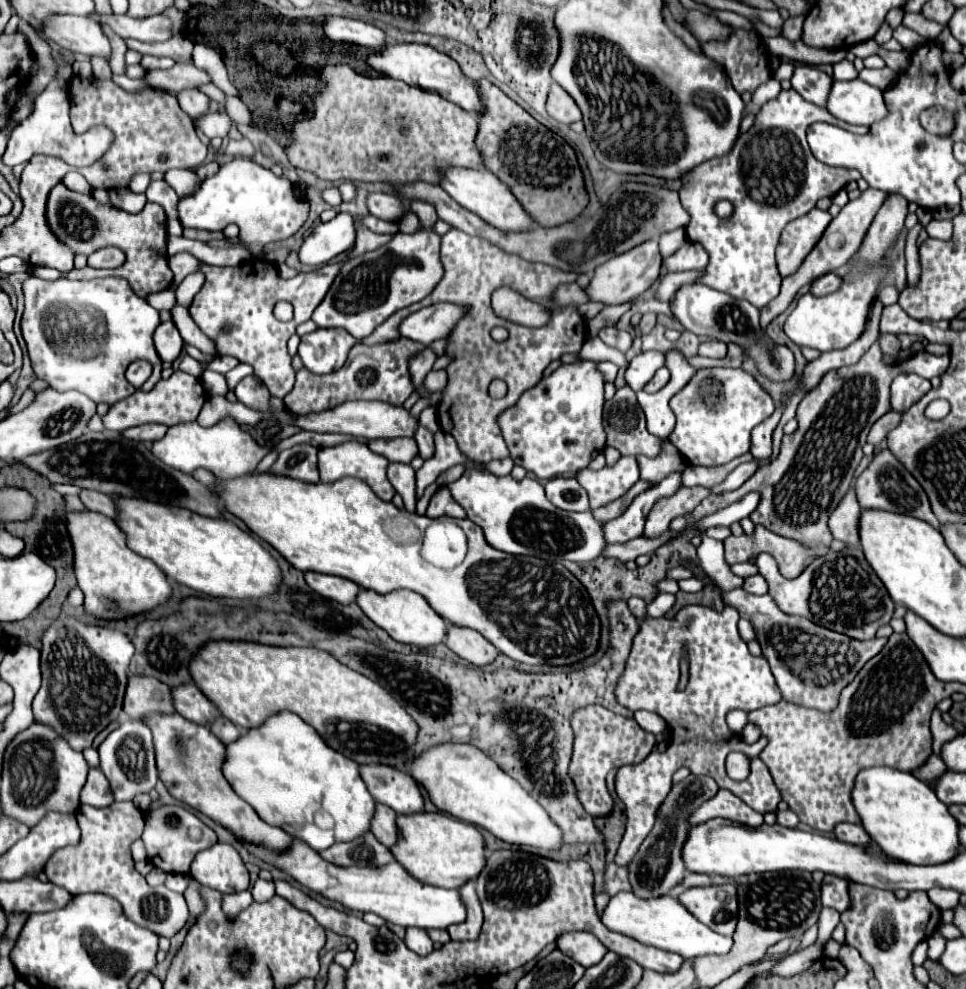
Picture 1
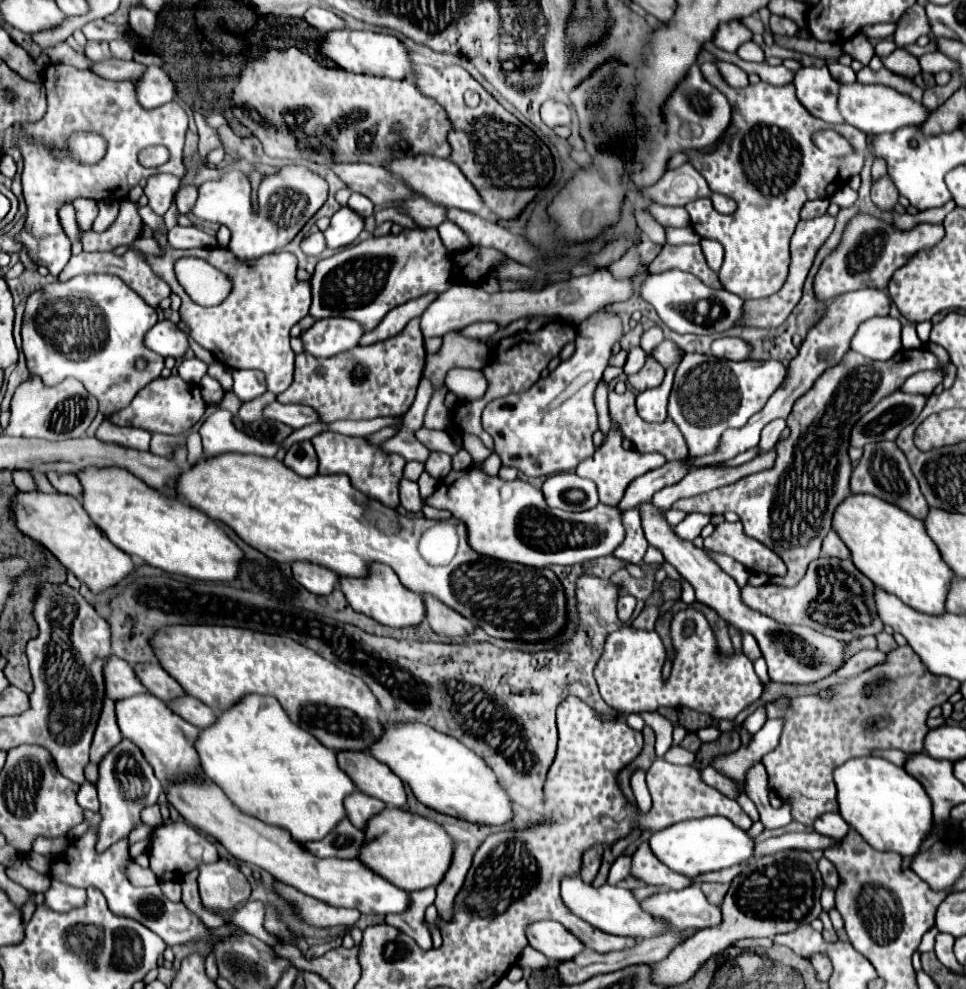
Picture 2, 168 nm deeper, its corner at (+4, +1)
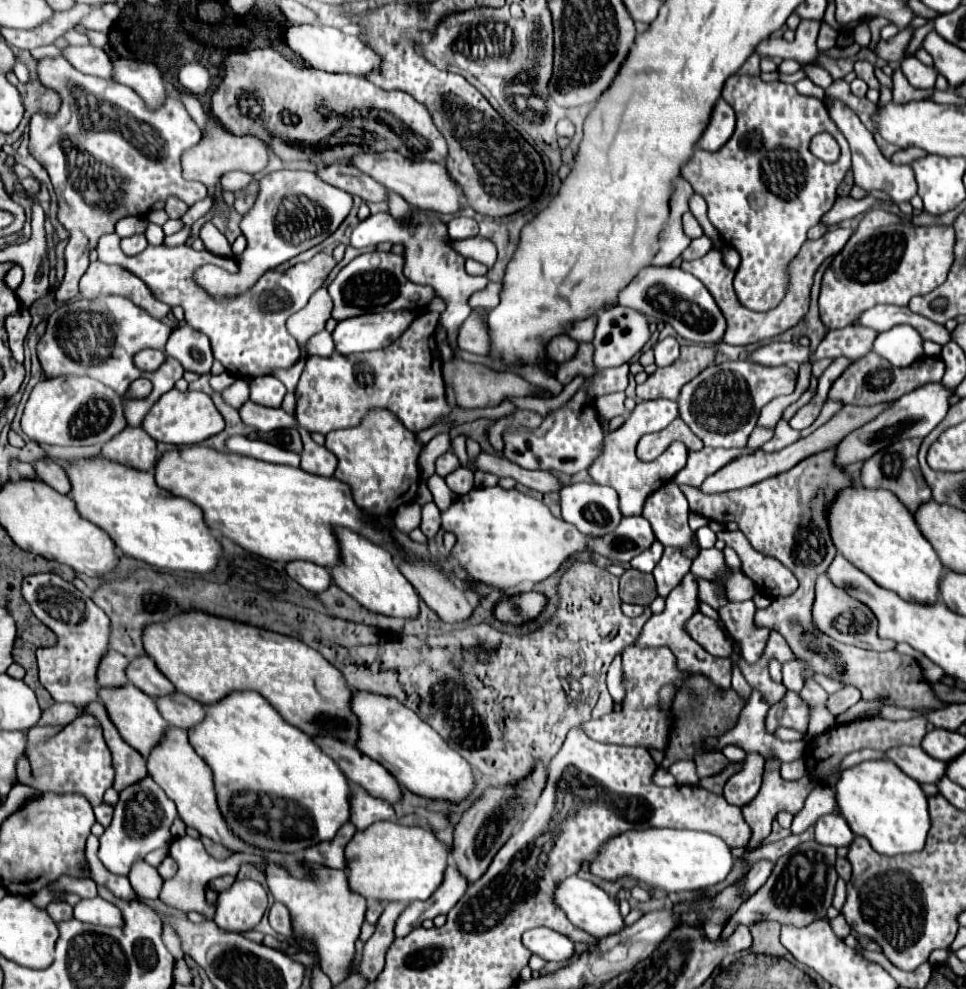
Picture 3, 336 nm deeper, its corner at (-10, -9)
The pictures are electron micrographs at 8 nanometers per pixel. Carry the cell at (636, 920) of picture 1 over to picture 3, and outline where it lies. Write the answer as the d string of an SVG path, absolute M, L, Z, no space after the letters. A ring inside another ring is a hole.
M566 877L556 889L554 889L554 895L552 895L552 901L554 905L566 913L568 921L578 927L578 929L584 929L586 933L590 933L592 937L604 937L604 935L610 935L610 933L616 933L618 929L624 929L624 919L618 911L618 903L614 899L610 899L600 887L596 887L594 883L590 881L584 881L580 877Z

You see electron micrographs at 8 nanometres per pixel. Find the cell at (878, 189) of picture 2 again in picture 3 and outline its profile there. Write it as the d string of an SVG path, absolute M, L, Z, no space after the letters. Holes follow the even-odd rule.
M832 101L832 103L830 103L830 107L828 107L828 113L830 113L832 121L838 125L838 129L842 131L842 135L844 135L844 137L848 139L848 143L850 143L850 149L852 149L852 169L854 169L854 183L856 183L856 185L860 185L860 187L862 187L862 189L866 189L866 191L880 189L880 191L888 193L888 195L894 199L894 203L910 201L910 199L916 195L916 177L914 177L912 167L910 167L910 165L894 165L892 161L888 161L888 159L880 153L880 149L878 149L878 145L876 145L876 141L874 141L872 133L862 125L862 121L856 117L856 113L854 113L854 111L850 111L842 101Z

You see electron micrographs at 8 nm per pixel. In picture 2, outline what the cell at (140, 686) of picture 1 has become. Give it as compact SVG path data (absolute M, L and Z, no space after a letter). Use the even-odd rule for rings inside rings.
M114 655L112 659L108 659L108 667L104 667L104 677L108 681L108 695L112 701L148 693L146 687L136 677L134 667L124 663L122 659L116 659Z

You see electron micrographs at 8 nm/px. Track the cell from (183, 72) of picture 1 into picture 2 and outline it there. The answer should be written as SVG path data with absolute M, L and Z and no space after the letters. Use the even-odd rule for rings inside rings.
M112 59L112 61L102 61L102 63L94 63L92 71L104 79L110 81L140 81L146 65L136 63L136 61L120 61L120 59Z

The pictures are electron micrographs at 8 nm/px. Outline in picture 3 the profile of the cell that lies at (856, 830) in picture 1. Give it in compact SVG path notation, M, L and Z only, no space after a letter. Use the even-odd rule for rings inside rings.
M822 815L816 825L816 841L822 845L834 845L834 847L844 847L850 845L854 839L854 833L850 831L848 823L840 815Z

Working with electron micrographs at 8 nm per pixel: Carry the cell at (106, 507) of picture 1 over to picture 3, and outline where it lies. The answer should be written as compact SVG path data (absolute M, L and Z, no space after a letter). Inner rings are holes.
M38 459L34 463L34 471L38 475L38 479L42 479L44 483L48 483L52 489L56 489L62 495L68 495L70 491L70 481L66 477L66 471L52 459Z

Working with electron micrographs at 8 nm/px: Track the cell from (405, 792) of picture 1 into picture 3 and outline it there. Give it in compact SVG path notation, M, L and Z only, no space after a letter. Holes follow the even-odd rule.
M312 737L312 741L330 757L334 757L340 771L352 779L356 785L364 787L370 795L382 797L390 803L396 803L402 797L402 787L390 777L390 773L378 765L378 761L366 757L350 743L338 741L334 737Z

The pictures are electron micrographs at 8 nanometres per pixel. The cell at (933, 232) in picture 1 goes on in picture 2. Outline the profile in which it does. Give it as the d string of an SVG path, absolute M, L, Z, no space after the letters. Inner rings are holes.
M856 215L846 227L840 247L834 251L838 255L826 257L814 279L816 299L830 301L842 293L864 287L882 289L888 285L888 281L892 279L894 271L900 269L900 265L904 265L920 249L934 247L942 237L944 237L944 227L940 223L938 225L920 223L912 231L900 231L870 215Z

